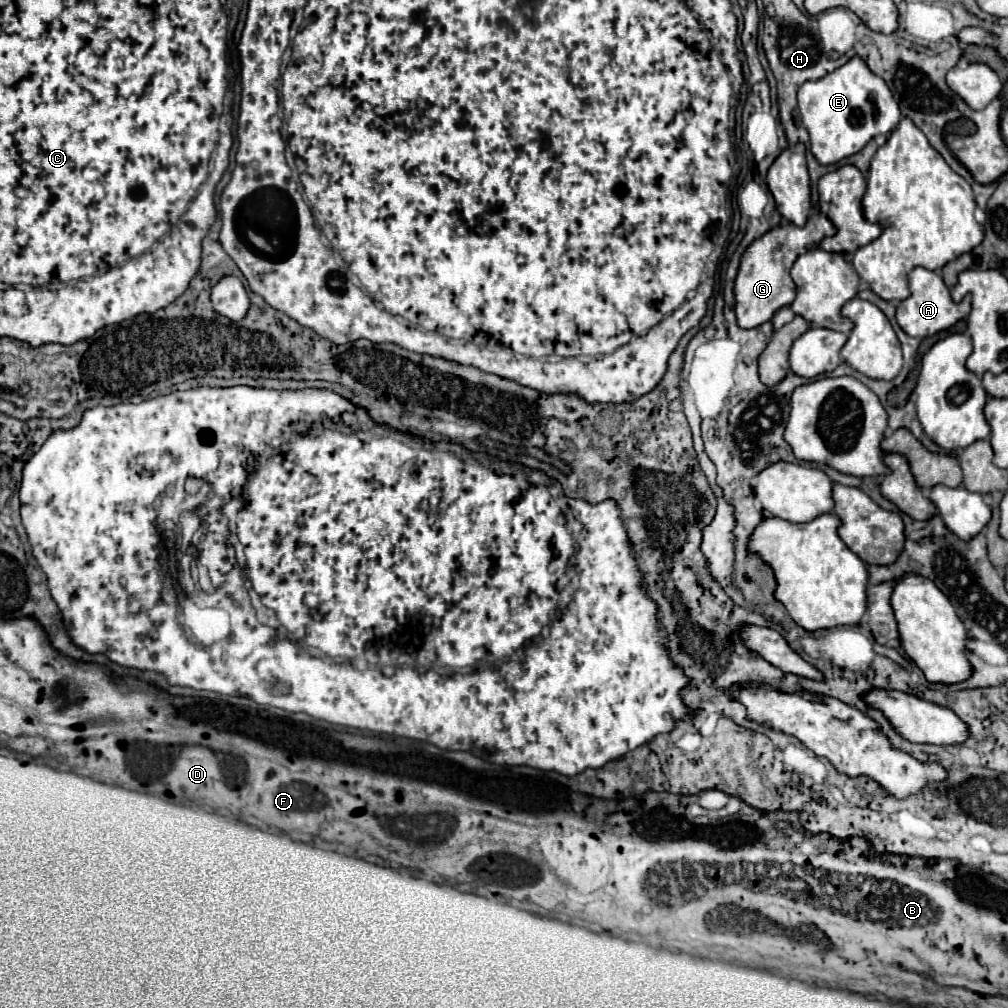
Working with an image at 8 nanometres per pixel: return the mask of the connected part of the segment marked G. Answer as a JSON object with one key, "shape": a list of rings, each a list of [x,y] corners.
{"shape":[[[812,215],[804,227],[790,225],[778,225],[758,237],[742,255],[740,271],[734,283],[734,295],[736,295],[736,317],[738,325],[744,329],[758,327],[772,319],[772,315],[794,301],[796,287],[790,277],[790,269],[794,261],[808,249],[816,249],[824,237],[830,237],[836,233],[836,227],[828,221],[826,215]]]}

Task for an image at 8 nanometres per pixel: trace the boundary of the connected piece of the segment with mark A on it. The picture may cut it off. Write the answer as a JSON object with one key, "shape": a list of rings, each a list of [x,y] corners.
{"shape":[[[916,267],[910,275],[910,297],[900,301],[896,307],[896,321],[898,325],[912,337],[928,337],[938,331],[952,327],[956,321],[964,319],[970,313],[970,301],[964,299],[962,303],[954,303],[950,297],[950,289],[944,285],[942,277],[934,271],[924,267]]]}

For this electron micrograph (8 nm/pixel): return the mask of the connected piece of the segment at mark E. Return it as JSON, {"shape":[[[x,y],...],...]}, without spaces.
{"shape":[[[854,55],[846,65],[838,67],[830,75],[824,75],[816,81],[806,81],[798,91],[798,109],[802,115],[802,123],[810,133],[812,141],[812,155],[822,165],[832,165],[840,159],[846,159],[854,153],[858,153],[870,139],[874,139],[880,133],[890,133],[900,123],[900,109],[898,103],[892,97],[892,91],[884,83],[884,79],[868,69],[868,65]]]}

